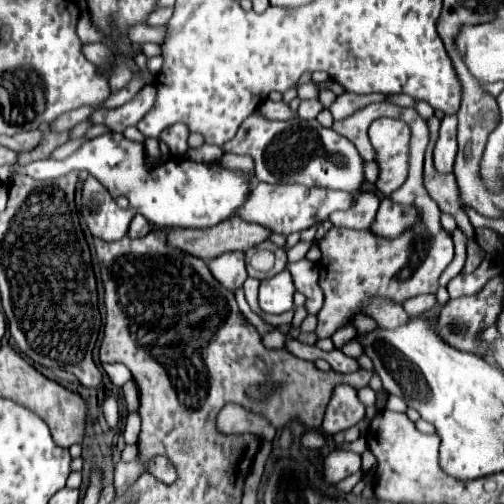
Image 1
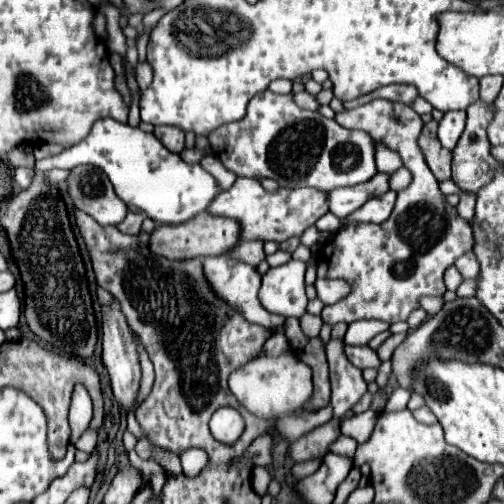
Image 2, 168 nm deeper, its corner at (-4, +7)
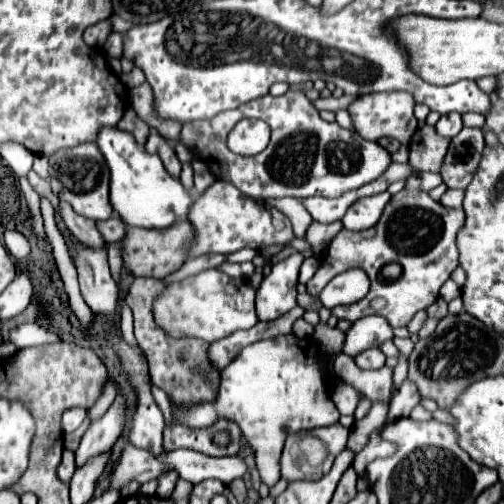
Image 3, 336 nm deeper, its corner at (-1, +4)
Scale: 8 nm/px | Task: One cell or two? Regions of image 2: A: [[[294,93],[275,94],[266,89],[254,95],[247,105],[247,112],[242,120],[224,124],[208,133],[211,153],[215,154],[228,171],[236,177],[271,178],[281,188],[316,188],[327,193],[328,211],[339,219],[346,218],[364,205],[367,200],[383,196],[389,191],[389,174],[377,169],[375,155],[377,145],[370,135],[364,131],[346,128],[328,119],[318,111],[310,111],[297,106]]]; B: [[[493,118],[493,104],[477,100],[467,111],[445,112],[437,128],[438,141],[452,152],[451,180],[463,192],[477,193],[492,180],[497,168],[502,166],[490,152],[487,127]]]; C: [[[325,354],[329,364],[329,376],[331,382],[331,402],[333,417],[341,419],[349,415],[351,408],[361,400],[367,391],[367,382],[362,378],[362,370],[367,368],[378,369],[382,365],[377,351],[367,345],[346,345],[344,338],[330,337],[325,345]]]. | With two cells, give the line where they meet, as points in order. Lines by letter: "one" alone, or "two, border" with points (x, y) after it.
A: two, border (378, 172), (366, 181), (337, 187), (327, 193)
B: two, border (467, 111), (464, 129), (451, 151)
C: two, border (347, 345), (344, 348), (344, 354), (361, 370)

